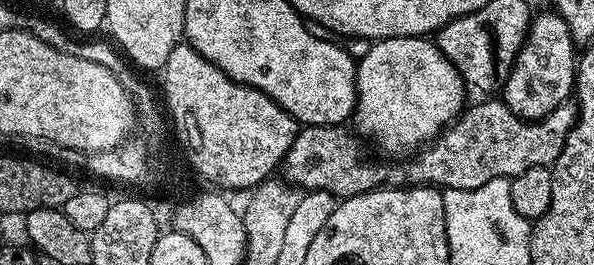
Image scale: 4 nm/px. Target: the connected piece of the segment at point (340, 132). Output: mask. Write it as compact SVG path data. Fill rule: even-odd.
M482 98L479 104L473 104L421 151L397 162L365 156L363 141L353 131L350 133L349 127L336 124L303 127L286 155L285 179L299 189L324 190L336 198L368 194L377 188L421 184L442 190L476 190L476 186L484 186L484 182L492 178L513 178L524 174L524 170L553 166L556 158L560 158L560 150L568 140L572 126L578 121L578 106L573 99L556 106L556 110L542 120L525 120L512 114L500 98Z

